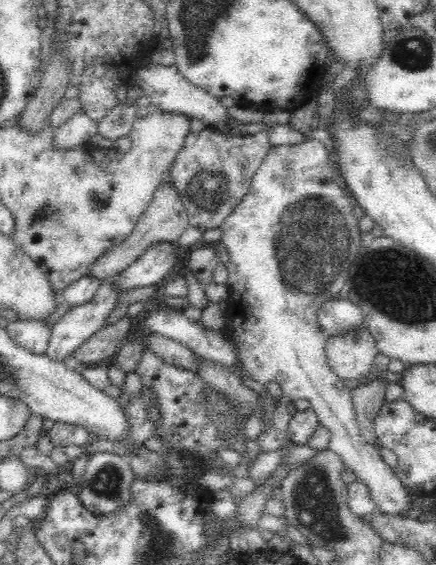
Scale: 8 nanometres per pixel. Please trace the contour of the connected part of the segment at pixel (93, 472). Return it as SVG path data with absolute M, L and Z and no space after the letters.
M97 452L87 460L79 499L84 508L96 515L119 513L131 502L133 497L131 488L136 479L136 473L132 470L128 457L108 452Z

